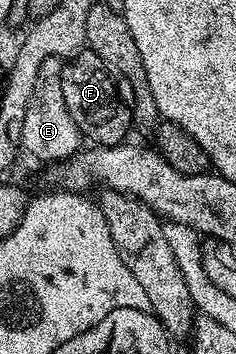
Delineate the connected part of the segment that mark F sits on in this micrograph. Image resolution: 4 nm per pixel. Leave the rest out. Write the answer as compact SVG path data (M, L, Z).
M80 50L64 63L61 74L61 94L65 94L65 106L78 126L80 133L100 148L112 148L114 144L128 139L127 131L132 131L131 109L121 95L121 89L105 62L97 53Z

